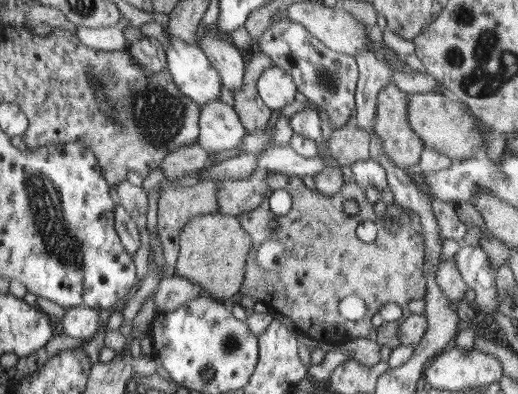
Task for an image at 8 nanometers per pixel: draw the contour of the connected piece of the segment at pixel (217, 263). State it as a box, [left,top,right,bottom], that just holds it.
[176,213,252,297]

